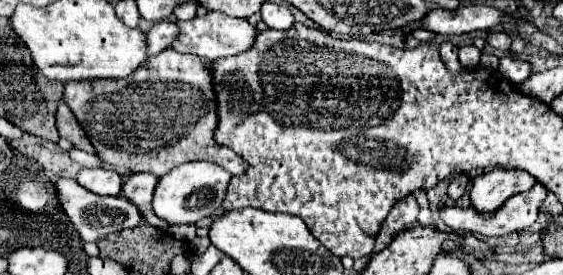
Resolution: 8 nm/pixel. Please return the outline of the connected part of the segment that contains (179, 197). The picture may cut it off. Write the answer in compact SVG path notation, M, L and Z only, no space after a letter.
M191 161L179 165L171 173L163 175L155 187L153 197L153 211L157 217L163 217L171 225L177 223L197 223L199 219L207 217L211 211L219 209L223 197L227 195L227 185L231 181L231 173L211 161Z

